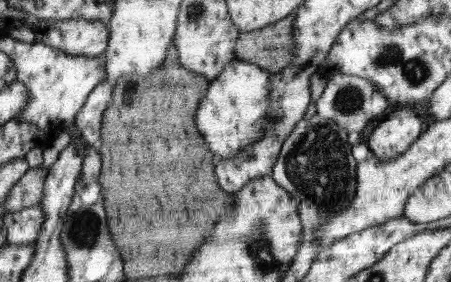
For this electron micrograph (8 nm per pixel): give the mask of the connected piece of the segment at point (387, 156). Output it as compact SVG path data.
M412 108L400 109L383 117L383 121L373 130L368 138L371 153L379 160L386 161L400 156L421 135L422 119L414 113Z

